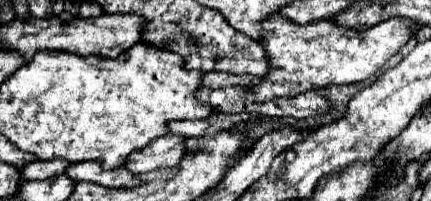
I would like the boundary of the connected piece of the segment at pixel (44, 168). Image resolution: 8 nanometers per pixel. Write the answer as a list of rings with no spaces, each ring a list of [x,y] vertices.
[[[60,158],[48,160],[48,162],[34,160],[34,162],[28,162],[26,166],[22,166],[20,174],[22,174],[24,180],[46,180],[46,178],[54,178],[54,176],[64,174],[64,170],[66,170],[68,164],[70,162],[64,162]]]

